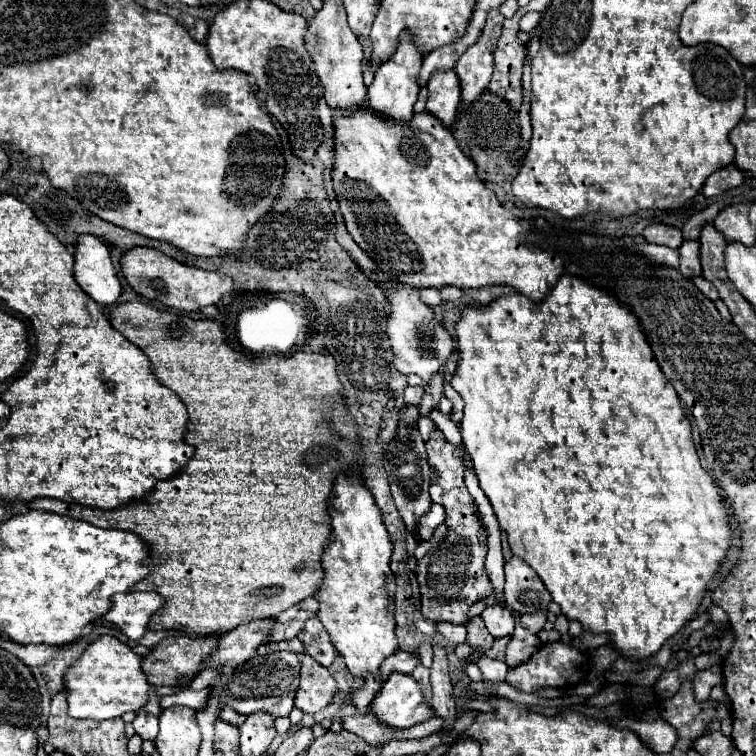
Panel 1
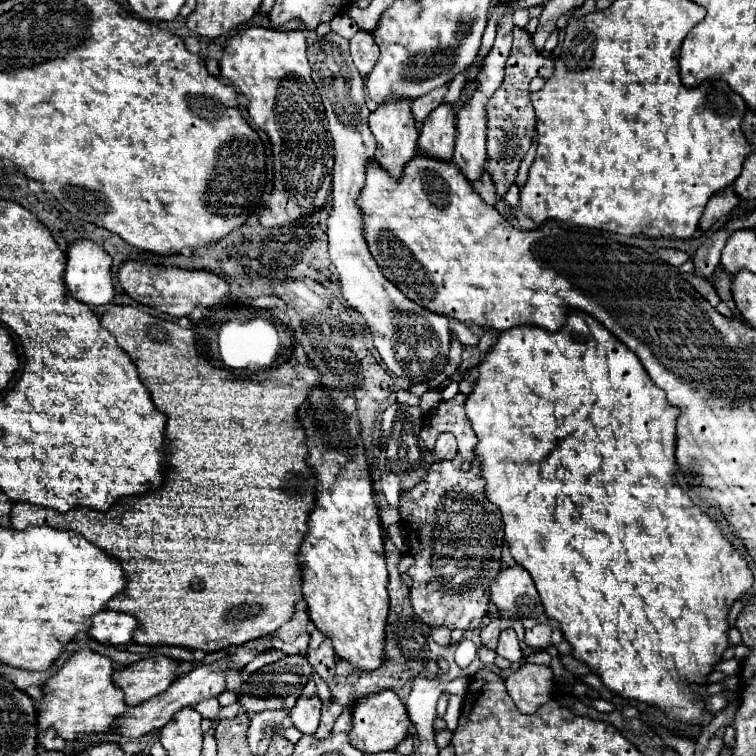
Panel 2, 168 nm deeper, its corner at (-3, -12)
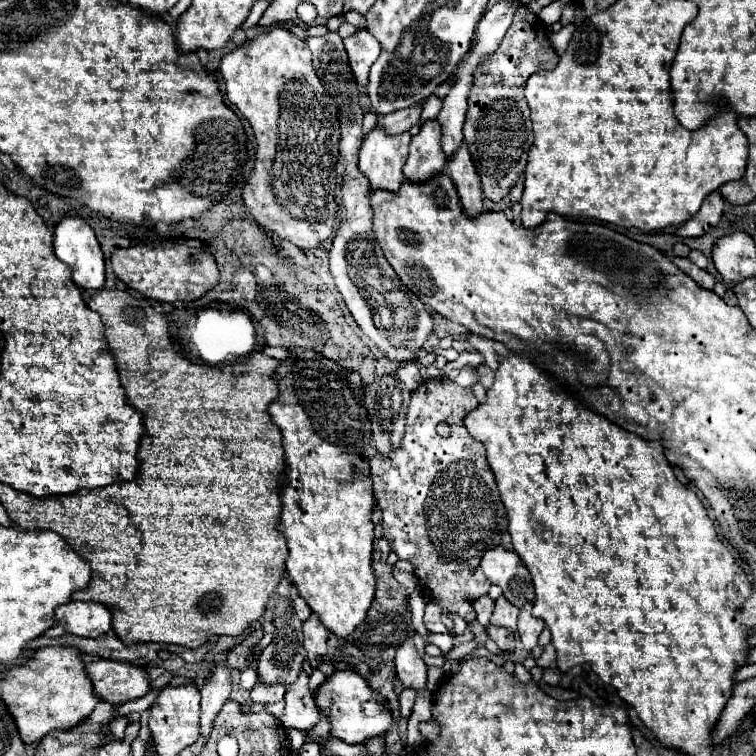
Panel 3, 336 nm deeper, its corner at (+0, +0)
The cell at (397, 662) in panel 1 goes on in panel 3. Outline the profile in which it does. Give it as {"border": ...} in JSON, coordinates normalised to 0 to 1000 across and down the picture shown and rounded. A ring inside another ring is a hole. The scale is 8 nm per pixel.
{"border":[[[427,947],[427,950],[422,952],[422,958],[414,960],[414,963],[406,968],[406,981],[419,981],[419,984],[427,987],[427,981],[430,981],[433,976],[438,976],[438,974],[435,974],[435,950]]]}

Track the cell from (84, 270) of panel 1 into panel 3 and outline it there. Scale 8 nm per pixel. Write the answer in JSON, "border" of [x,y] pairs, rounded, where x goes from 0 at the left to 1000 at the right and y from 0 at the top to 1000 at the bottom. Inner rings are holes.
{"border":[[[83,288],[73,302],[73,339],[97,360],[97,373],[110,384],[134,384],[139,378],[139,341],[123,302],[110,288]]]}

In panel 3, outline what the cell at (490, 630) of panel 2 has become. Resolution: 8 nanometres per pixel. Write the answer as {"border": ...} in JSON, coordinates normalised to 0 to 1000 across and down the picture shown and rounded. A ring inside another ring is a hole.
{"border":[[[660,788],[660,791],[655,794],[655,807],[652,807],[652,812],[649,812],[649,825],[676,831],[681,837],[681,844],[687,845],[684,835],[687,808],[688,807],[684,802],[679,802],[679,799],[676,799],[676,796],[671,796],[665,788]]]}

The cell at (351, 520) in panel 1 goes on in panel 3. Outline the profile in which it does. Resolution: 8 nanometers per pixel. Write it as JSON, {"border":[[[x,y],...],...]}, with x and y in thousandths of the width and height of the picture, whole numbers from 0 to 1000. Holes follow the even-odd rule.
{"border":[[[385,463],[385,471],[372,479],[364,495],[372,526],[358,532],[358,556],[372,566],[380,608],[382,640],[372,651],[374,675],[372,696],[382,725],[380,757],[388,765],[396,788],[425,817],[433,833],[448,844],[467,841],[470,831],[483,820],[496,788],[493,762],[493,648],[488,638],[488,608],[483,595],[491,590],[491,561],[480,537],[480,508],[472,492],[456,489],[443,479],[417,468],[414,463]]]}

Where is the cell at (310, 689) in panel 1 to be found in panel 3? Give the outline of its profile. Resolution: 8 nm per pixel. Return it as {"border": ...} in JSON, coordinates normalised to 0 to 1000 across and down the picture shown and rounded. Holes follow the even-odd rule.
{"border":[[[398,889],[393,902],[380,907],[377,915],[377,944],[372,950],[377,963],[411,966],[425,950],[425,939],[414,926],[414,915],[409,913],[409,892]]]}

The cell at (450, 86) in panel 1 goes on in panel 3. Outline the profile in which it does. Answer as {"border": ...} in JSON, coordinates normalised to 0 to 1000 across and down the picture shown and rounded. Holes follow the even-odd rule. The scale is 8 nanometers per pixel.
{"border":[[[562,159],[554,177],[544,183],[533,230],[544,241],[562,241],[573,230],[583,228],[589,214],[591,206],[583,196],[583,164],[578,164],[578,159]]]}

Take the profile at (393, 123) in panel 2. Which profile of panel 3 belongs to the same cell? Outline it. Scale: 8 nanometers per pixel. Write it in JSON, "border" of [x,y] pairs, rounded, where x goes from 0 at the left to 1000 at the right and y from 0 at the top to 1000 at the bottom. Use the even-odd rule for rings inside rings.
{"border":[[[501,164],[488,172],[475,198],[475,222],[485,230],[491,249],[507,249],[517,254],[528,251],[530,241],[536,238],[533,217],[538,212],[541,188],[541,175],[520,180]]]}

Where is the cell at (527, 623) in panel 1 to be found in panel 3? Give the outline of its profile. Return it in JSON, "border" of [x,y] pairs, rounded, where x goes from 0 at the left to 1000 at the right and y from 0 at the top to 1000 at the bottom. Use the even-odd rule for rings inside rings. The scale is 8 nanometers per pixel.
{"border":[[[694,799],[694,802],[689,804],[687,823],[684,823],[684,828],[687,828],[687,841],[689,841],[689,852],[692,852],[697,860],[702,860],[702,857],[710,854],[710,844],[713,844],[716,833],[721,831],[721,823],[718,823],[718,820],[710,820],[710,815],[705,815],[702,804],[705,804],[705,799]]]}

